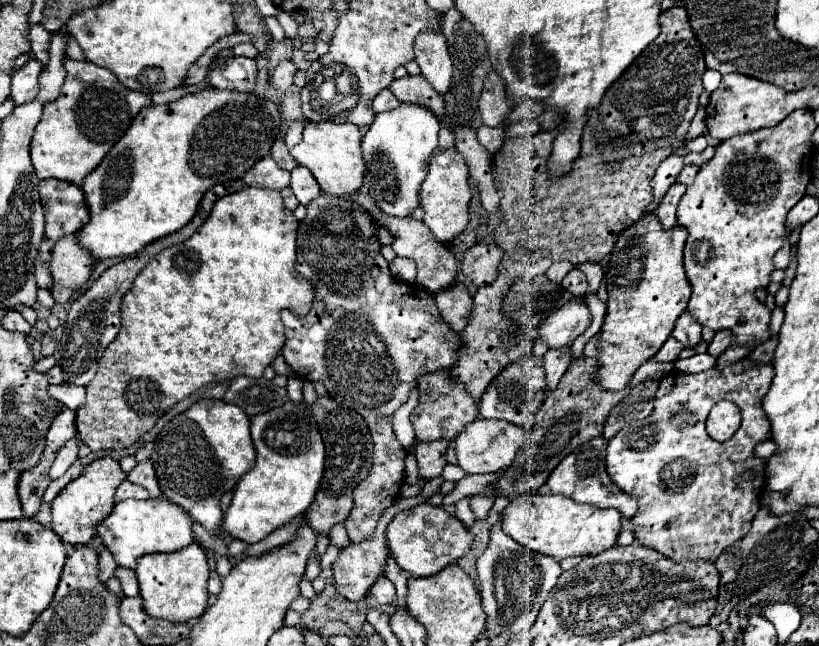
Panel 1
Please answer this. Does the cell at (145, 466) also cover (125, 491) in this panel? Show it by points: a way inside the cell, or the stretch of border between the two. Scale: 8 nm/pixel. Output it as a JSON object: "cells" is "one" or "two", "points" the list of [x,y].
{"cells":"two","points":[[127,480],[131,481],[133,484],[141,485],[142,487],[144,487],[144,489],[146,489],[146,491],[148,491],[149,493],[149,498]]}

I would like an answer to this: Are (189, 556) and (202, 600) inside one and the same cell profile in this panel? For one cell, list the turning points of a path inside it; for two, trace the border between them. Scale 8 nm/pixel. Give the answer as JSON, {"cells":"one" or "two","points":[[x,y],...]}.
{"cells":"one","points":[[200,574]]}

